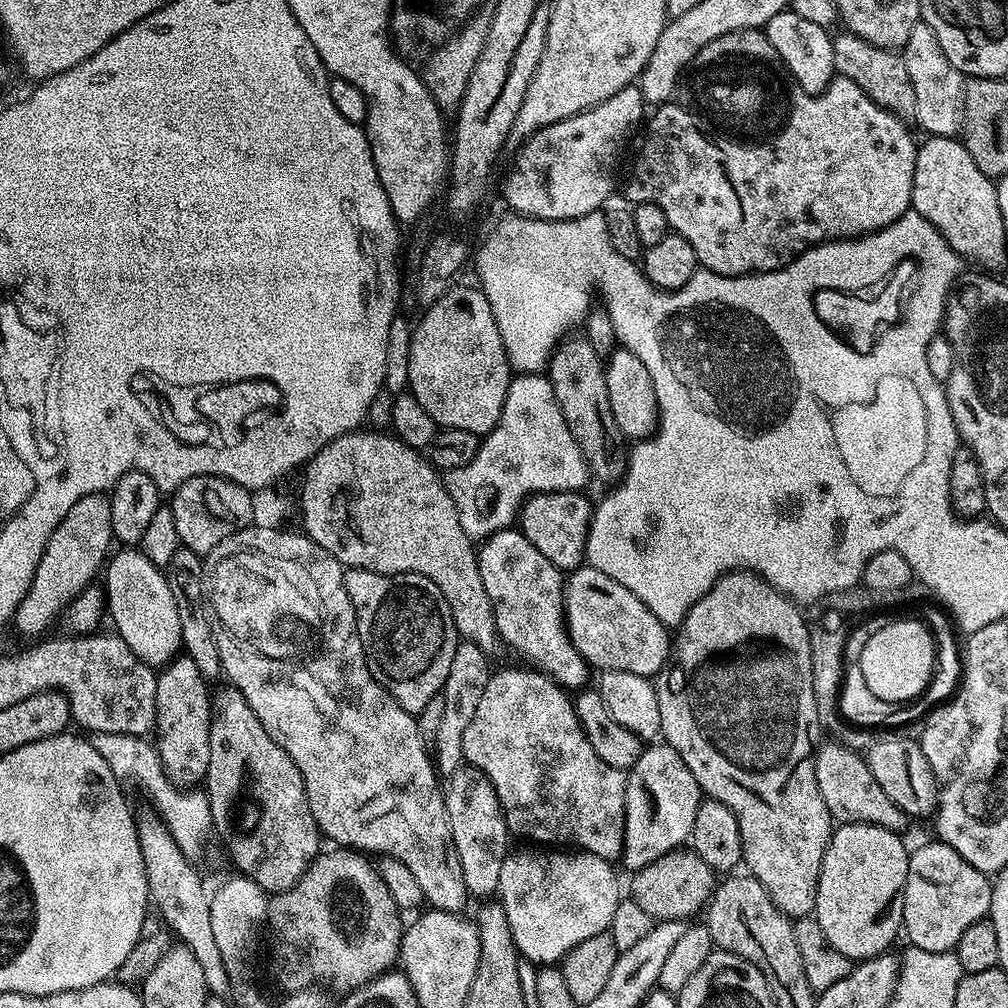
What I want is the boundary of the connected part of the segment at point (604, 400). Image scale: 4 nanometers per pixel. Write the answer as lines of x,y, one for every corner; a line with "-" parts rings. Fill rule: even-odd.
576,335
556,345
546,375
552,383
562,418
566,418
566,426
570,426
570,434
574,434
582,450
589,473
595,479
597,476
604,484
615,485
625,479
629,471
630,452
626,447
626,437
618,430
618,422
614,422
614,413
610,411
610,394
606,394
605,361
594,354
593,347
583,335

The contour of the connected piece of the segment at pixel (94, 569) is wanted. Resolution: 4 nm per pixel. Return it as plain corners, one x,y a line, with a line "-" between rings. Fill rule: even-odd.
103,492
86,494
70,506
66,518
58,522
58,530
50,534
46,542
46,550
42,550
42,558
38,562
38,570
34,570
34,582
30,582
30,590
26,590
26,598
16,608
14,628
24,636
40,638
55,620
63,617
68,604
74,602
101,575
110,549
114,544
112,535
112,519
110,518
111,499

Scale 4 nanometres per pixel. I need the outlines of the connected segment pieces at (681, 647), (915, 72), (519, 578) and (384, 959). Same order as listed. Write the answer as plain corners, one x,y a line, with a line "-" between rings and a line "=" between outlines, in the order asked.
747,570
726,572
716,579
714,586
710,586
710,590
702,594
702,598
694,602
692,609
685,614
683,622
671,641
664,669
656,673
654,677
658,694
660,736
663,743
672,747
678,754
678,758
686,762
686,770
694,774
694,782
698,782
701,793
707,799
722,802
734,812
734,818
738,820
738,834
742,836
743,867
766,890
766,894
770,894
774,906
778,906
778,910
782,910
782,914
789,918
813,915
816,907
816,886
820,877
820,866
826,854
826,846
834,831
832,815
830,810
826,810
826,802
822,802
822,794
818,794
818,784
814,778
814,762
818,747
816,732
819,733
821,727
814,702
814,678
810,670
810,627
808,628
803,614
796,608
799,608
797,601
784,596
755,572
=
923,22
910,30
902,55
906,62
906,74
910,74
910,86
914,86
915,121
920,122
928,136
956,136
964,126
964,73
950,66
950,58
942,54
942,46
938,46
934,30
=
515,527
504,528
479,545
478,570
494,610
496,632
503,647
517,652
525,665
543,672
565,690
580,690
589,683
590,666
574,650
564,622
564,582
559,568
542,555
=
355,850
332,851
336,852
317,856
294,887
275,893
268,901
266,932
268,928
272,935
272,976
288,994
313,987
314,982
320,982
316,980
325,980
339,994
354,992
383,972
393,971
400,958
402,913
390,898
377,865

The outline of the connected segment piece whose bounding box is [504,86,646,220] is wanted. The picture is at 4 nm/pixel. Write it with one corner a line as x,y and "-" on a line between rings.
629,86
589,112
554,122
528,137
515,149
516,157
504,176
504,196
512,207
509,209
533,220
573,220
601,211
612,192
612,171
620,147
632,128
641,127
644,111
644,95
639,87

